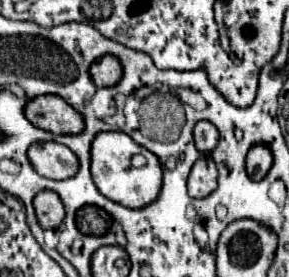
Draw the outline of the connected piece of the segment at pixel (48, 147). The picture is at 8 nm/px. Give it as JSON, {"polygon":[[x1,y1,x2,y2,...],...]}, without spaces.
{"polygon":[[35,142,29,148,29,160,37,174,51,180,67,180,79,170,77,156,57,142]]}

